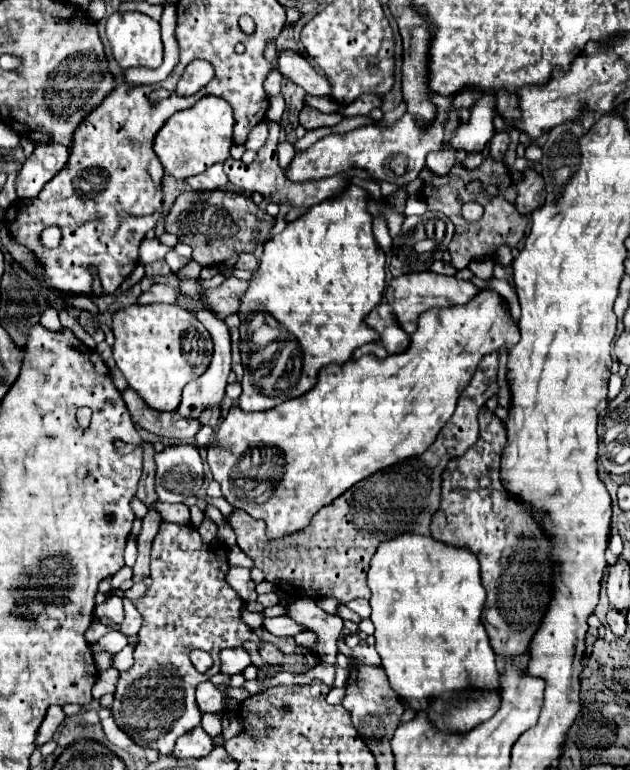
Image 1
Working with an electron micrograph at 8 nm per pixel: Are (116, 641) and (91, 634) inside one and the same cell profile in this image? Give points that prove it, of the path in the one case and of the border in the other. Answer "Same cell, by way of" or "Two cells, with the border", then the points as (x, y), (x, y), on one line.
Two cells, with the border (92, 645), (97, 643), (103, 636), (109, 633), (112, 629)

